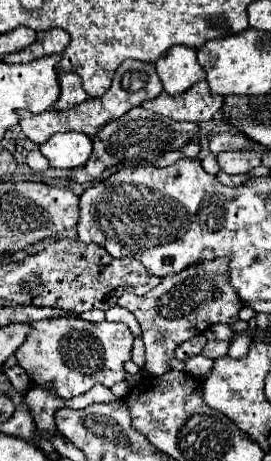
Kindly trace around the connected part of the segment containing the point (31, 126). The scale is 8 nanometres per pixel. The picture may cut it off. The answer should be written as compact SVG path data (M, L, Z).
M128 58L128 60L124 60L118 66L118 70L114 74L114 80L112 80L112 86L110 86L110 90L102 98L86 100L86 102L82 102L82 104L74 106L74 108L68 108L68 110L48 110L48 112L42 112L42 114L32 114L28 110L20 110L18 112L18 116L20 116L20 128L26 134L26 138L30 138L36 144L46 142L54 132L70 132L70 130L76 130L76 132L94 136L110 120L120 118L130 108L140 106L144 100L152 100L152 98L156 98L160 94L162 94L162 82L160 82L160 78L156 74L154 64Z

